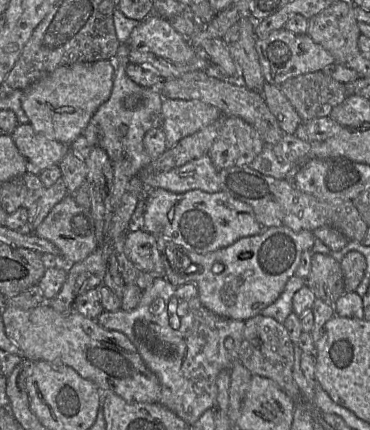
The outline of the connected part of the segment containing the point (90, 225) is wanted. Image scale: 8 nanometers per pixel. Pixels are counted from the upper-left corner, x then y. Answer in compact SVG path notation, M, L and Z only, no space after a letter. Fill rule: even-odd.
M73 194L67 195L53 207L37 227L35 233L52 242L60 250L60 256L68 265L83 261L100 246L96 235L95 221L90 209L80 206L75 201Z

